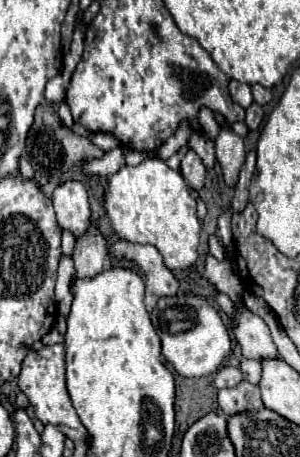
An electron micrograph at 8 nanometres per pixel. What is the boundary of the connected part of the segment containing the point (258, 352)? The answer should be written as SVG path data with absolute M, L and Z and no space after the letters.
M242 309L238 315L238 325L234 329L234 335L240 343L242 355L246 359L254 359L254 361L262 361L262 359L280 359L280 353L270 337L270 329L264 323L264 319L260 319L258 315L254 315L248 309Z

